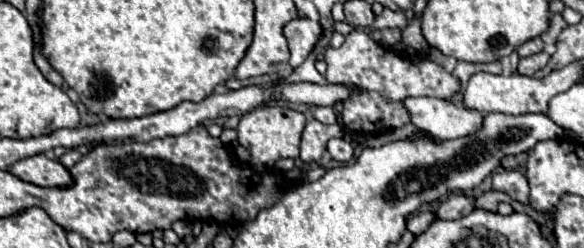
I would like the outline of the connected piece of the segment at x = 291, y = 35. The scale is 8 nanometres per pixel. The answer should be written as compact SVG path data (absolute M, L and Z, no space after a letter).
M296 17L284 25L282 35L288 41L292 67L298 67L298 63L306 59L306 55L310 53L310 47L314 47L314 39L318 39L318 31L322 31L318 23L308 17Z

